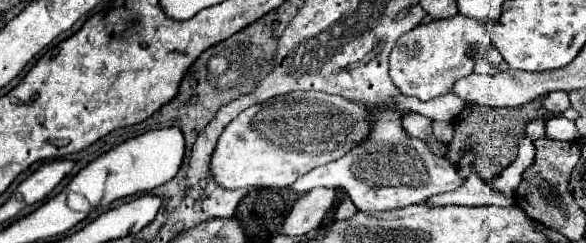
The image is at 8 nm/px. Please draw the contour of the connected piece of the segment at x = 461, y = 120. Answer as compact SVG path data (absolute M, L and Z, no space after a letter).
M542 99L530 101L524 107L516 109L484 109L484 105L466 105L466 109L460 113L460 117L454 121L456 135L454 141L448 145L446 159L456 165L460 177L468 177L472 171L472 165L478 167L480 177L486 183L492 183L492 179L504 169L508 163L512 163L518 155L518 143L524 137L524 129L530 121L546 117L548 111L542 105Z

